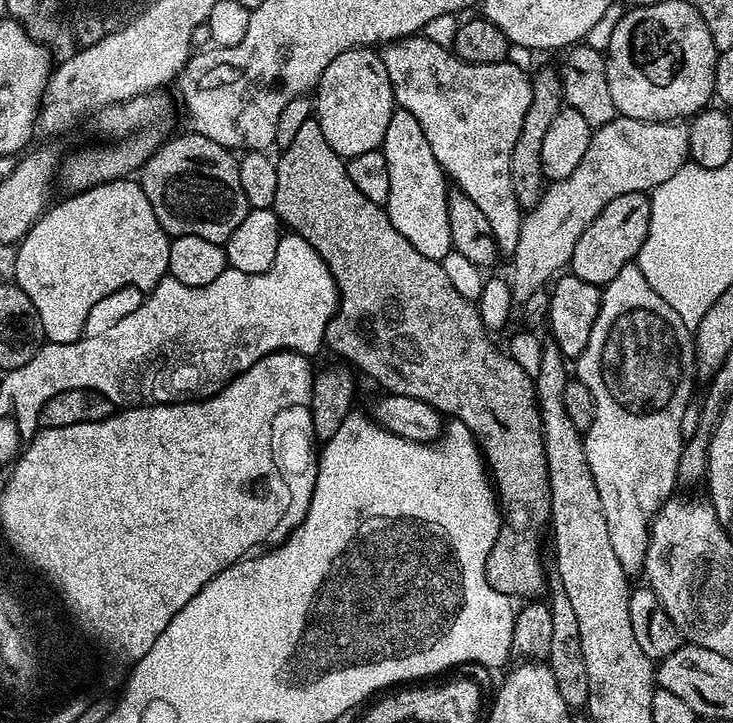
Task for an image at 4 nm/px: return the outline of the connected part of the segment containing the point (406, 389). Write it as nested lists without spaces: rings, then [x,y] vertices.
[[[316,119],[306,121],[298,129],[298,135],[291,140],[290,146],[286,146],[279,155],[276,160],[278,190],[274,194],[272,207],[275,208],[276,216],[285,229],[306,238],[306,242],[310,242],[310,246],[314,246],[314,250],[318,250],[318,254],[326,262],[326,266],[336,282],[336,291],[340,293],[338,311],[332,317],[332,321],[329,322],[324,335],[327,351],[337,352],[340,355],[337,357],[346,361],[353,369],[359,370],[361,373],[364,371],[370,379],[377,380],[384,387],[385,393],[405,396],[406,398],[418,398],[418,402],[428,403],[432,401],[432,404],[440,405],[440,408],[446,409],[446,417],[455,418],[463,427],[470,429],[486,461],[491,479],[494,481],[494,491],[498,497],[498,504],[502,509],[500,533],[486,558],[486,566],[484,567],[486,578],[490,582],[490,586],[494,586],[494,590],[498,590],[503,596],[509,598],[517,598],[516,596],[539,597],[546,588],[546,567],[544,568],[544,560],[540,557],[540,531],[543,528],[545,531],[546,525],[549,523],[550,501],[545,495],[548,491],[548,471],[546,470],[546,454],[544,453],[544,431],[540,421],[540,406],[536,402],[536,385],[533,377],[518,362],[512,360],[507,351],[501,350],[499,352],[496,349],[496,344],[492,341],[495,340],[493,333],[489,332],[482,322],[479,307],[473,301],[464,298],[462,294],[458,294],[458,290],[454,290],[443,263],[439,260],[426,258],[426,254],[414,250],[414,246],[410,246],[410,242],[406,242],[406,238],[402,238],[402,234],[398,234],[398,230],[394,230],[387,211],[381,205],[370,202],[370,198],[366,198],[366,194],[361,194],[358,191],[358,186],[354,186],[354,182],[350,182],[345,157],[340,156],[334,150],[334,146],[330,146],[330,142],[326,142],[326,134],[322,134],[322,126]]]

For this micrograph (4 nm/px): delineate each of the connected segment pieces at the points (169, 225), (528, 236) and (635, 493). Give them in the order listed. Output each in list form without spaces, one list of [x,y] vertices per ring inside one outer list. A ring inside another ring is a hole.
[[[191,130],[185,132],[185,136],[176,136],[157,147],[152,157],[139,169],[139,186],[154,210],[154,218],[158,218],[169,237],[197,236],[206,238],[206,242],[223,244],[230,234],[234,234],[234,230],[238,230],[249,210],[248,199],[242,190],[242,178],[238,178],[240,165],[237,157],[218,142]]]
[[[619,114],[610,122],[595,129],[590,138],[590,146],[586,146],[586,155],[583,156],[582,162],[578,162],[574,174],[570,174],[570,178],[551,181],[541,192],[539,202],[521,219],[518,246],[514,246],[514,250],[510,253],[510,260],[512,260],[510,283],[513,301],[523,302],[526,298],[530,298],[530,294],[541,291],[553,277],[563,273],[571,265],[574,246],[578,238],[582,238],[582,230],[586,230],[586,226],[590,226],[590,222],[598,218],[606,202],[614,202],[614,198],[620,197],[621,194],[651,193],[653,188],[662,186],[666,178],[674,178],[674,174],[678,174],[678,170],[690,160],[688,129],[687,123],[675,120],[646,122]]]
[[[633,262],[622,266],[618,274],[606,285],[603,285],[600,294],[600,309],[598,318],[594,318],[594,330],[590,330],[590,342],[586,342],[586,350],[574,360],[575,379],[581,380],[594,394],[594,422],[583,433],[586,462],[590,462],[590,474],[594,474],[594,486],[598,486],[598,498],[602,498],[602,514],[606,514],[606,530],[610,530],[610,543],[614,545],[614,555],[618,562],[622,562],[622,570],[630,578],[636,578],[643,573],[648,549],[648,530],[652,527],[652,519],[665,502],[677,491],[678,488],[678,458],[684,449],[686,431],[684,432],[684,415],[688,412],[688,403],[692,400],[692,383],[698,380],[696,371],[696,346],[694,332],[674,314],[674,310],[663,298],[658,298],[646,282],[639,263]]]

